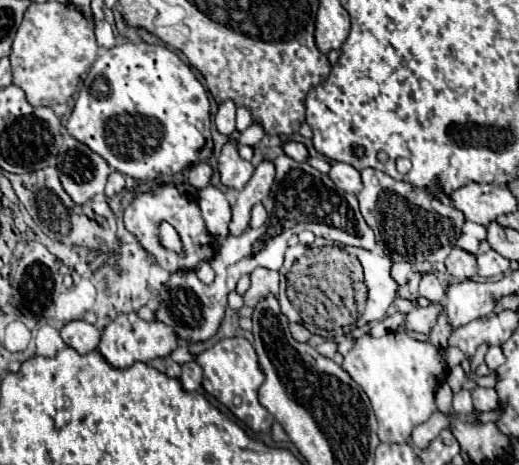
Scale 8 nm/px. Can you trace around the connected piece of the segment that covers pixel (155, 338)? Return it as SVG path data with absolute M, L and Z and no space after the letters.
M127 312L127 314L119 314L103 330L99 352L105 356L105 360L113 368L129 368L135 362L149 364L153 358L169 356L175 346L177 346L177 338L175 338L173 330L169 330L169 326L165 326L163 322L145 322L135 312Z

